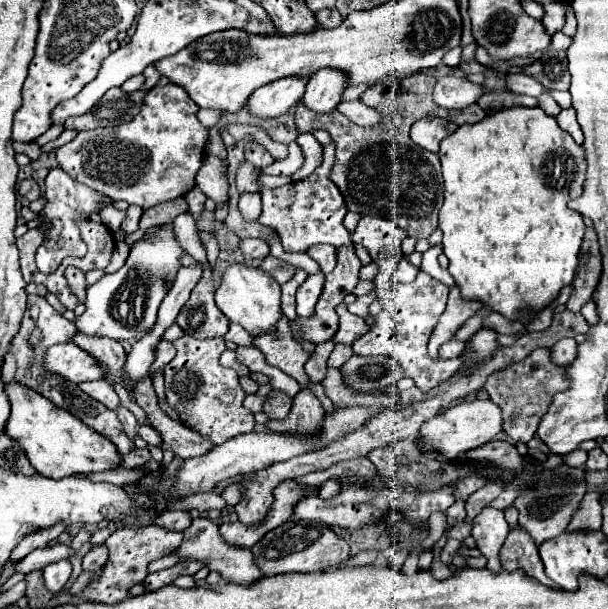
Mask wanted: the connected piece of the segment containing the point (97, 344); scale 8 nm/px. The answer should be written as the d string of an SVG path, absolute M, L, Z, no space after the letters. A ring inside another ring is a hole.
M76 333L74 343L100 361L100 365L106 369L108 379L124 385L120 369L124 365L126 351L118 341L114 341L110 337L86 337L86 333Z

